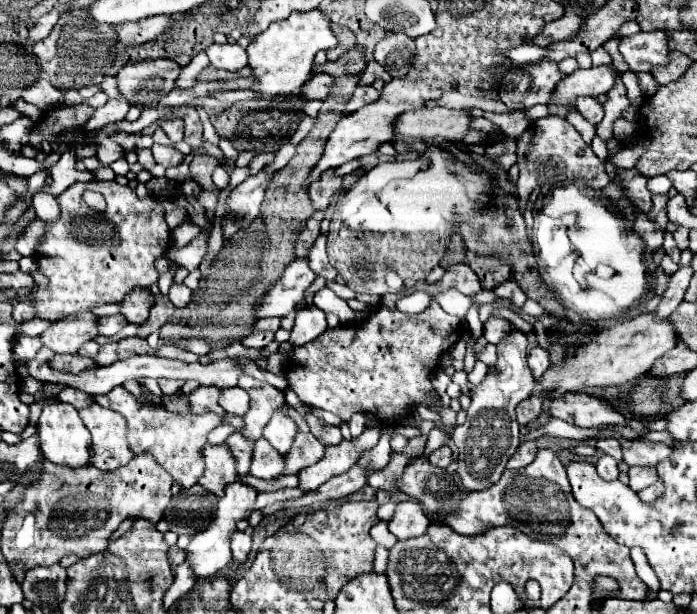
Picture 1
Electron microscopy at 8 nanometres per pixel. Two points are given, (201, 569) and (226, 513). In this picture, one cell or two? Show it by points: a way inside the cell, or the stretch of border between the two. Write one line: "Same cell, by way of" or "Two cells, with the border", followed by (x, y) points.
Same cell, by way of (219, 541)

